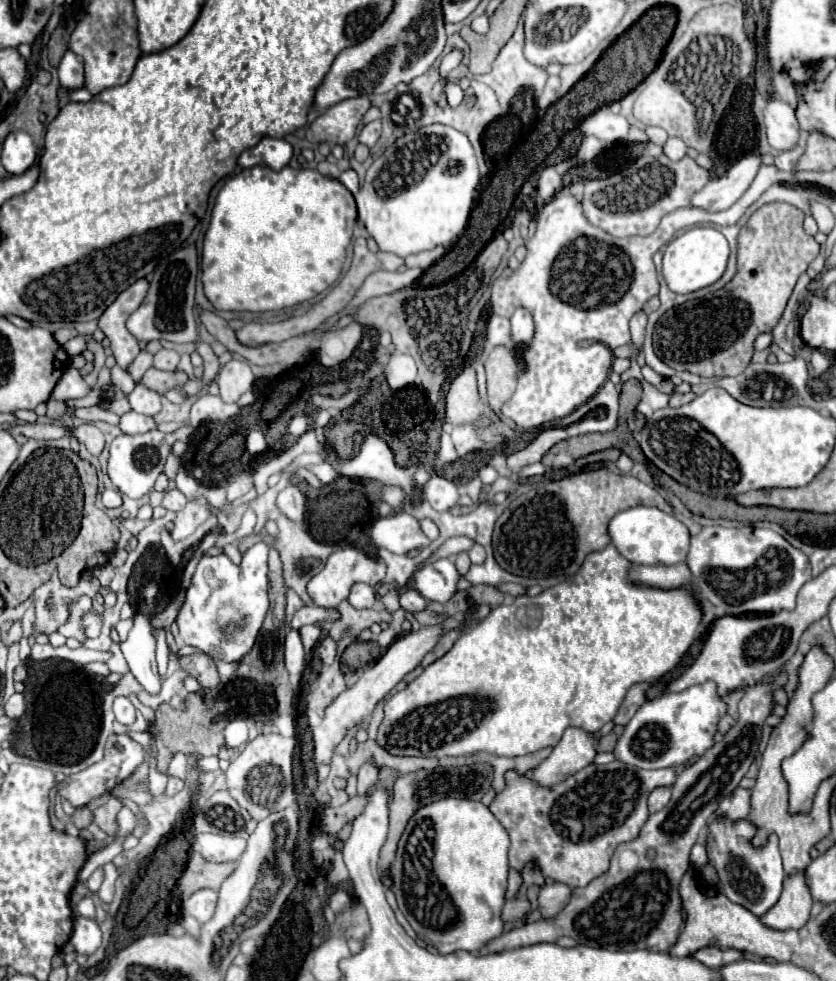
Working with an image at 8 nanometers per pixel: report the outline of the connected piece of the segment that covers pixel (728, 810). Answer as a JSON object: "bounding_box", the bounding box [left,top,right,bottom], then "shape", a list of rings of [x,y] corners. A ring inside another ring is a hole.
{"bounding_box":[718,787,750,819],"shape":[[[736,787],[718,807],[718,813],[722,817],[730,817],[730,819],[746,819],[750,815],[750,789],[744,787]]]}

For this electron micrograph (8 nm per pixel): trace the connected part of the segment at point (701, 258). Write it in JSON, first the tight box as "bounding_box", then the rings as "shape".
{"bounding_box":[662,225,730,293],"shape":[[[712,225],[692,227],[668,243],[664,251],[664,267],[662,267],[664,281],[674,293],[692,293],[702,287],[708,287],[724,275],[728,255],[730,255],[728,241],[716,227]]]}

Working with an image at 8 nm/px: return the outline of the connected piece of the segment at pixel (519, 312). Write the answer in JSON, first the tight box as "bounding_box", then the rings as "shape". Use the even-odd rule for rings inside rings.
{"bounding_box":[510,307,534,345],"shape":[[[518,307],[510,321],[512,321],[512,339],[514,339],[514,343],[518,343],[518,345],[530,343],[532,337],[534,337],[532,313],[524,307]]]}

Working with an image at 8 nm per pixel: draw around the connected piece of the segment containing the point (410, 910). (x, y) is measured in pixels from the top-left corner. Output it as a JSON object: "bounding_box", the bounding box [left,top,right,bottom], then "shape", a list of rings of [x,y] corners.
{"bounding_box":[390,797,510,955],"shape":[[[448,797],[416,811],[416,815],[408,821],[408,827],[398,843],[396,857],[390,865],[390,877],[394,883],[392,891],[396,895],[398,909],[422,941],[438,949],[438,953],[442,955],[454,951],[478,953],[490,939],[498,937],[504,931],[504,921],[500,913],[506,901],[504,895],[506,877],[510,869],[509,846],[510,839],[506,829],[480,801]]]}

